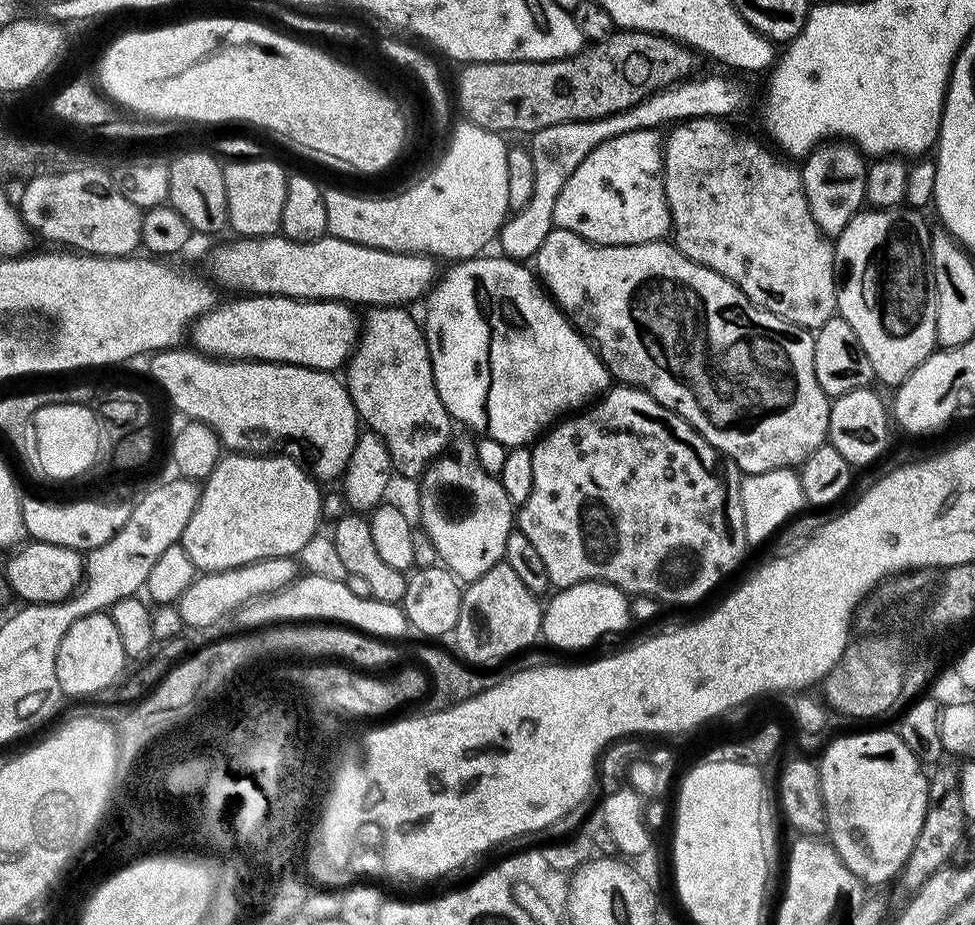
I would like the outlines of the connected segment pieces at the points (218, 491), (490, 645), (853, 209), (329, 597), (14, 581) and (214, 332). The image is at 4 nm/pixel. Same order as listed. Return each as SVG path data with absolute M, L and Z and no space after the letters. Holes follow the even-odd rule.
M224 454L221 455L220 461L214 466L212 473L208 475L208 479L203 481L200 490L200 501L194 510L194 514L190 514L190 522L186 522L186 530L182 530L180 535L180 547L186 550L186 558L190 558L190 562L196 567L197 573L206 572L225 572L231 568L241 568L247 564L253 564L259 560L266 558L278 558L279 556L295 557L308 542L313 535L318 532L321 515L321 485L306 471L305 465L300 464L296 460L291 460L288 456L276 456L280 454Z
M501 562L490 566L482 578L471 581L463 589L455 636L455 651L461 661L472 666L492 666L488 664L496 664L515 652L523 653L535 645L532 643L536 639L541 639L541 601L530 590L526 590L518 574L514 574L508 564Z
M828 142L808 153L800 168L800 181L810 214L821 232L835 238L865 207L864 190L868 169L857 149L844 142ZM857 156L857 157L856 157ZM860 160L861 161L860 161ZM805 163L805 164L804 164Z
M301 575L284 588L271 592L268 596L241 604L234 613L237 629L259 630L281 622L331 622L341 626L355 628L367 636L378 636L389 642L400 642L410 625L403 607L381 600L373 600L371 596L359 596L348 588L345 582L334 581L332 578Z
M32 540L19 545L9 556L12 557L5 562L2 575L8 580L11 595L21 596L21 601L30 604L56 604L60 600L67 600L84 579L81 553L66 546Z
M255 294L245 295L243 298L232 298L229 304L221 303L210 312L199 316L190 329L191 347L195 351L209 357L225 360L251 360L253 362L267 362L269 364L297 364L303 368L318 368L321 370L336 370L347 361L352 355L353 347L358 339L358 316L355 316L353 309L343 302L334 300L291 300L288 296L257 296Z

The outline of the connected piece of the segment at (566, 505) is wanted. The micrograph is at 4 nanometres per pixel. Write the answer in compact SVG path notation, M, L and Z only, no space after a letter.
M609 387L595 404L596 408L589 407L584 410L589 412L581 411L579 414L561 419L535 441L532 448L534 482L530 486L530 498L526 498L526 502L519 505L515 513L515 527L522 534L526 534L526 539L534 545L534 550L538 550L542 563L546 566L546 578L553 589L569 588L587 580L601 580L621 588L629 597L653 596L664 606L696 604L699 600L706 599L739 566L740 559L744 556L744 548L749 547L744 529L743 508L738 502L732 504L732 528L728 525L728 492L724 489L723 474L716 469L716 460L718 461L716 449L712 448L710 442L706 442L706 438L702 438L702 434L698 434L698 430L691 428L681 416L659 404L649 392L644 392L640 388Z

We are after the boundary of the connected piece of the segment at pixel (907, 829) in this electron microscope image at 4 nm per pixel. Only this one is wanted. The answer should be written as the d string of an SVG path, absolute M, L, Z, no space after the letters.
M895 731L856 732L853 736L840 736L837 740L831 740L827 741L826 747L823 749L823 752L825 751L824 757L818 760L827 839L838 854L838 858L842 858L844 865L865 885L884 884L887 880L894 879L895 876L897 879L903 873L904 863L908 861L914 850L914 842L918 842L918 834L922 834L922 822L926 818L926 810L928 809L929 773L926 771L925 765L920 763L920 759L912 753L910 746L906 746L906 742L902 742L902 738Z

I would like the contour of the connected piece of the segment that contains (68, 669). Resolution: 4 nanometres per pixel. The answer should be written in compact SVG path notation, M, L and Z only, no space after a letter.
M102 611L83 616L74 622L74 626L70 626L70 630L66 630L66 634L62 634L62 646L58 646L56 659L58 686L68 698L95 697L106 686L110 686L110 682L118 679L125 663L122 641L111 615Z

